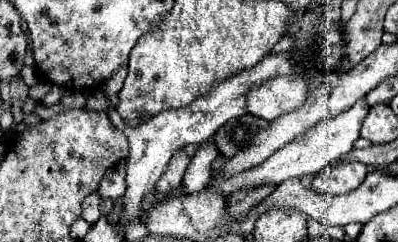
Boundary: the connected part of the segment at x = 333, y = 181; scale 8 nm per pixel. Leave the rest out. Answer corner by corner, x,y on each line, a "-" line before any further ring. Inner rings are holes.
346,162
346,164
338,164
334,166
328,174
320,172
312,178
312,188
316,188
318,192
324,194
346,194
350,190
354,190
356,186
360,186
360,182
366,178
368,174
368,166
364,166
362,162

